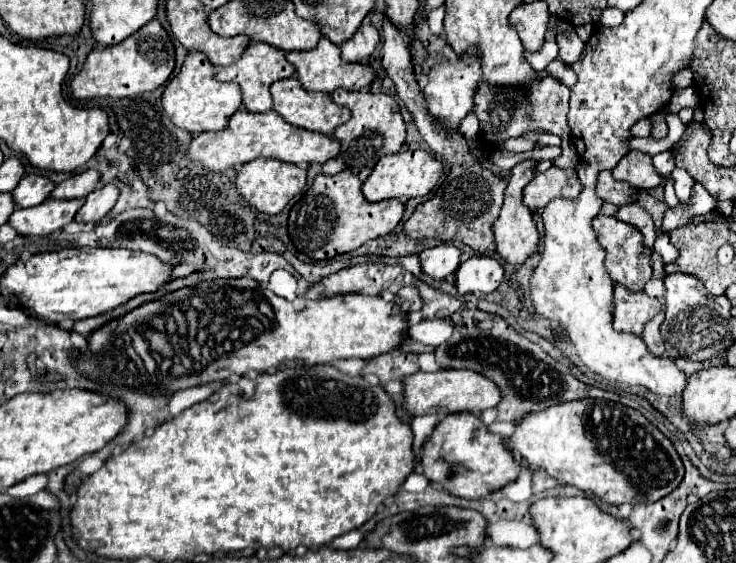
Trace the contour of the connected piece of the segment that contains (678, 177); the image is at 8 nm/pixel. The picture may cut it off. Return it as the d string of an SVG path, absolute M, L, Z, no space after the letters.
M675 168L673 172L671 172L671 176L673 176L673 182L675 182L675 192L677 192L677 198L679 198L679 202L683 202L683 204L687 204L689 202L689 196L691 196L691 188L693 188L693 178L685 172L685 170L679 170L679 168Z

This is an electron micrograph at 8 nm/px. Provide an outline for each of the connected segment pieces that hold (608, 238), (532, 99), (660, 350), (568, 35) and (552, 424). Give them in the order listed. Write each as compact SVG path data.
M599 216L599 218L595 218L593 226L597 230L601 246L607 252L607 256L605 256L605 268L611 274L613 282L623 284L625 288L631 288L633 292L643 290L643 286L651 280L653 272L651 272L651 264L649 264L649 258L647 258L649 252L643 246L641 232L635 226L631 226L631 224L625 224L621 220L617 220L615 216Z
M545 74L541 78L531 80L529 86L493 86L493 84L481 84L475 94L475 112L481 122L481 134L483 138L493 144L501 146L507 138L523 136L525 132L551 132L557 134L563 140L563 146L569 146L569 124L567 124L567 112L569 112L569 88L555 80L553 76Z
M661 310L655 316L655 320L647 322L647 328L643 330L643 336L641 336L645 340L645 344L647 344L647 348L651 350L651 354L655 354L655 356L663 356L665 354L665 346L663 346L661 334L659 334L659 326L661 326L663 318L665 318L665 310Z
M573 26L571 32L559 32L557 46L559 46L559 58L567 64L573 64L575 60L579 60L585 44L581 42L581 38L577 36L575 26Z
M609 400L563 402L529 414L517 424L509 448L529 468L545 468L561 484L573 484L611 504L651 504L671 494L685 476L671 440L641 412Z

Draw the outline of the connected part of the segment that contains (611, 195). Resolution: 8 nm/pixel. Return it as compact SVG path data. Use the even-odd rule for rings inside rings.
M603 170L599 174L597 180L597 194L605 200L611 202L615 206L623 206L623 204L633 204L639 198L639 190L631 188L627 182L617 182L613 180L609 170Z

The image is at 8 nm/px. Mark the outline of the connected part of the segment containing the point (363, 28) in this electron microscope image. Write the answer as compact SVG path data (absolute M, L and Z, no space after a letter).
M365 18L355 36L351 36L351 40L341 44L341 58L345 62L365 62L373 54L377 44L379 30L369 22L369 18Z

